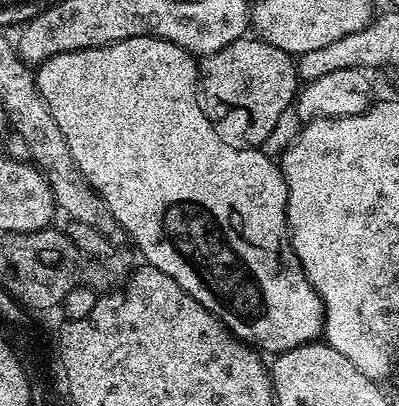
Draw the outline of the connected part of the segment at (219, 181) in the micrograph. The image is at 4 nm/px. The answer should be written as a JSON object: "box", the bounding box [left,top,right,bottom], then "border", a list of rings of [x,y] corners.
{"box":[34,36,324,354],"border":[[[153,36],[126,38],[122,42],[106,46],[58,54],[39,65],[34,75],[50,114],[54,114],[54,122],[58,122],[58,130],[62,130],[66,138],[66,146],[70,146],[70,154],[74,154],[78,170],[102,198],[112,217],[124,227],[127,239],[133,240],[137,250],[148,259],[145,260],[147,267],[162,270],[162,274],[170,274],[170,278],[174,278],[174,282],[178,282],[178,286],[182,286],[186,294],[190,294],[203,308],[214,313],[236,339],[265,353],[268,351],[279,354],[297,348],[299,344],[311,344],[323,333],[324,304],[302,270],[288,235],[288,187],[280,172],[279,163],[259,147],[235,148],[234,145],[227,144],[212,129],[212,124],[208,121],[209,113],[202,107],[202,96],[198,91],[198,64],[192,53],[174,46],[174,42],[166,42]]]}

